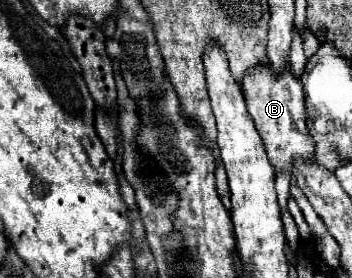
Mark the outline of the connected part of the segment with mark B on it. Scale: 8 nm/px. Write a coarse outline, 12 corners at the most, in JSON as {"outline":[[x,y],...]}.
{"outline":[[290,66],[250,68],[242,92],[268,158],[314,160]]}

